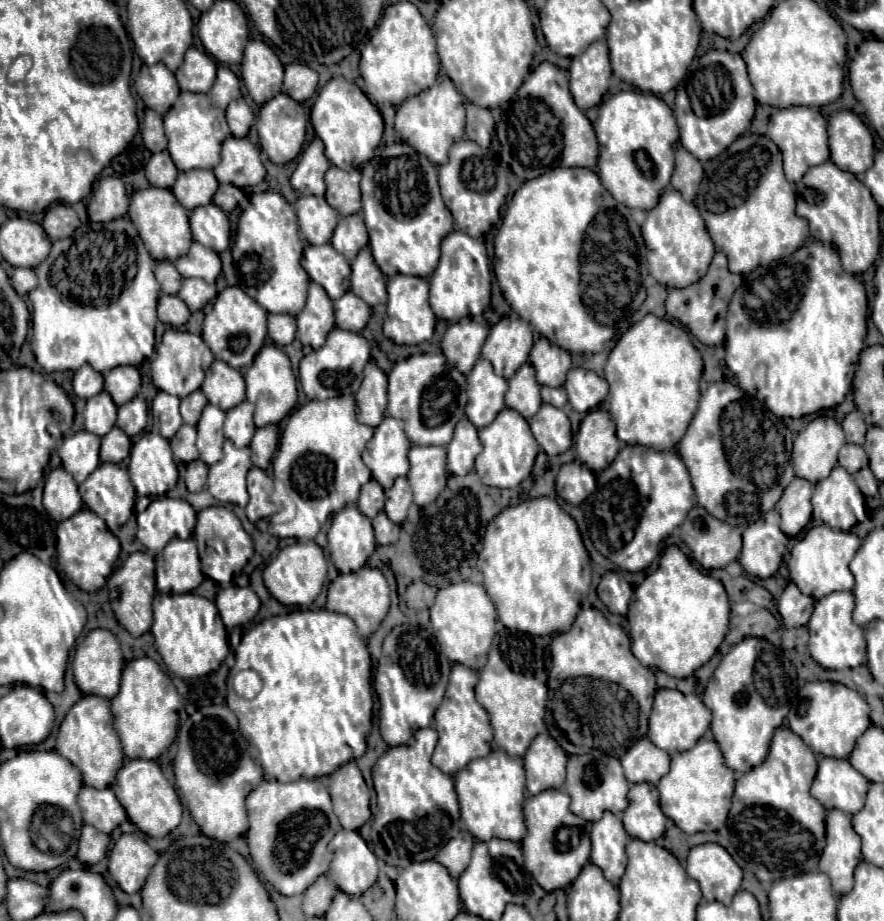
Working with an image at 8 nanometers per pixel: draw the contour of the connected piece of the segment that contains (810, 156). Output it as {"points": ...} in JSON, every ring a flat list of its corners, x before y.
{"points":[[791,106,783,110,775,110,769,118,767,136,777,144,783,154,783,168,789,182,799,182,807,168,815,164,823,164,829,158,827,148,827,120,821,116,817,108]]}

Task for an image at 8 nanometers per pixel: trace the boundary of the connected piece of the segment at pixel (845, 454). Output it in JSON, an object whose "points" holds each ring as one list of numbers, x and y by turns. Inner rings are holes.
{"points":[[845,444,839,452,839,466,843,466,849,474,857,474,861,468,861,462,865,458,865,452,857,444]]}

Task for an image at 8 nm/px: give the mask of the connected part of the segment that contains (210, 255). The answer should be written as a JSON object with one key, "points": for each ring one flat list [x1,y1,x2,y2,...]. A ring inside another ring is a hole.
{"points":[[195,242,191,244,187,254,175,260,175,266,179,268,179,274,183,278,201,278,201,280,207,280,209,284,215,284,215,278,221,272,219,254]]}

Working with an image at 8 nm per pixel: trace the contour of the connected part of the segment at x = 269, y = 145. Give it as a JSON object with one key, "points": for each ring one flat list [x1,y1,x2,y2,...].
{"points":[[279,94,271,98,267,104,261,106,259,116,257,116,257,132,259,132,261,150,275,164,291,162,301,152,301,146,305,142,305,132,307,132,305,126,307,126,307,118,297,100,291,100,287,94]]}

